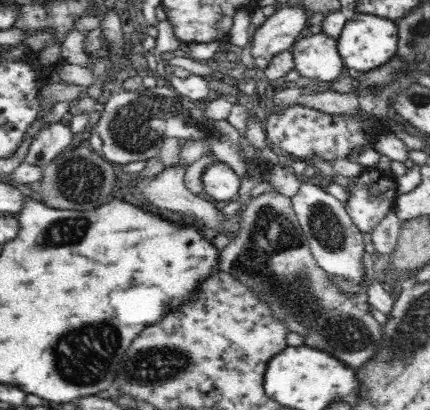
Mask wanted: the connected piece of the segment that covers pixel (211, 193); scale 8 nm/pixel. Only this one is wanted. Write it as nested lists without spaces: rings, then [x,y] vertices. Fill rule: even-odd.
[[[217,161],[203,169],[201,184],[203,196],[222,205],[238,193],[241,182],[228,164]]]

